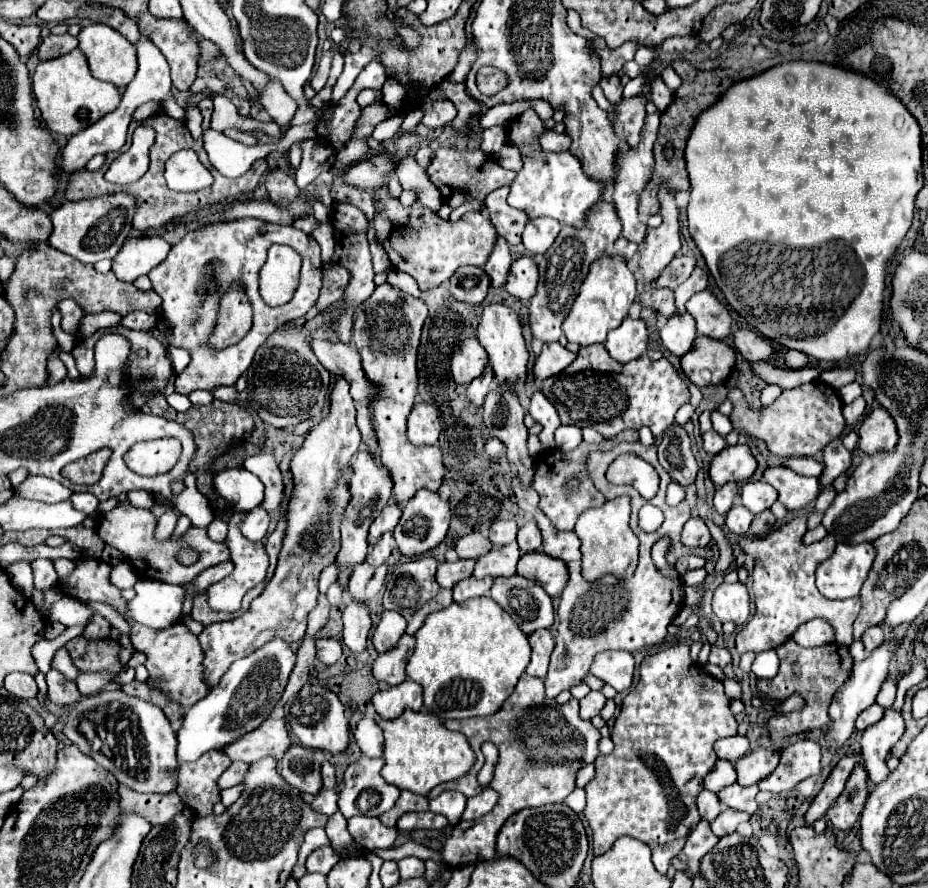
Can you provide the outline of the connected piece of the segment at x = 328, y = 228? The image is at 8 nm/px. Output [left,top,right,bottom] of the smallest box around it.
[312,223,334,267]

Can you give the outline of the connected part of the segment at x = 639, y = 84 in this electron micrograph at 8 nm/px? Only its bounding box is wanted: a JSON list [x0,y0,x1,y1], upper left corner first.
[624,75,648,99]

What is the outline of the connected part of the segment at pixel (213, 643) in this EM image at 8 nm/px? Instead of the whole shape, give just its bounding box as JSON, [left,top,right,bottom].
[198,375,360,687]

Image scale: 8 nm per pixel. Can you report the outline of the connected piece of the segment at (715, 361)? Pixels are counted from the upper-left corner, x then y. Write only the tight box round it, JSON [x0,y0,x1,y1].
[680,335,736,387]

